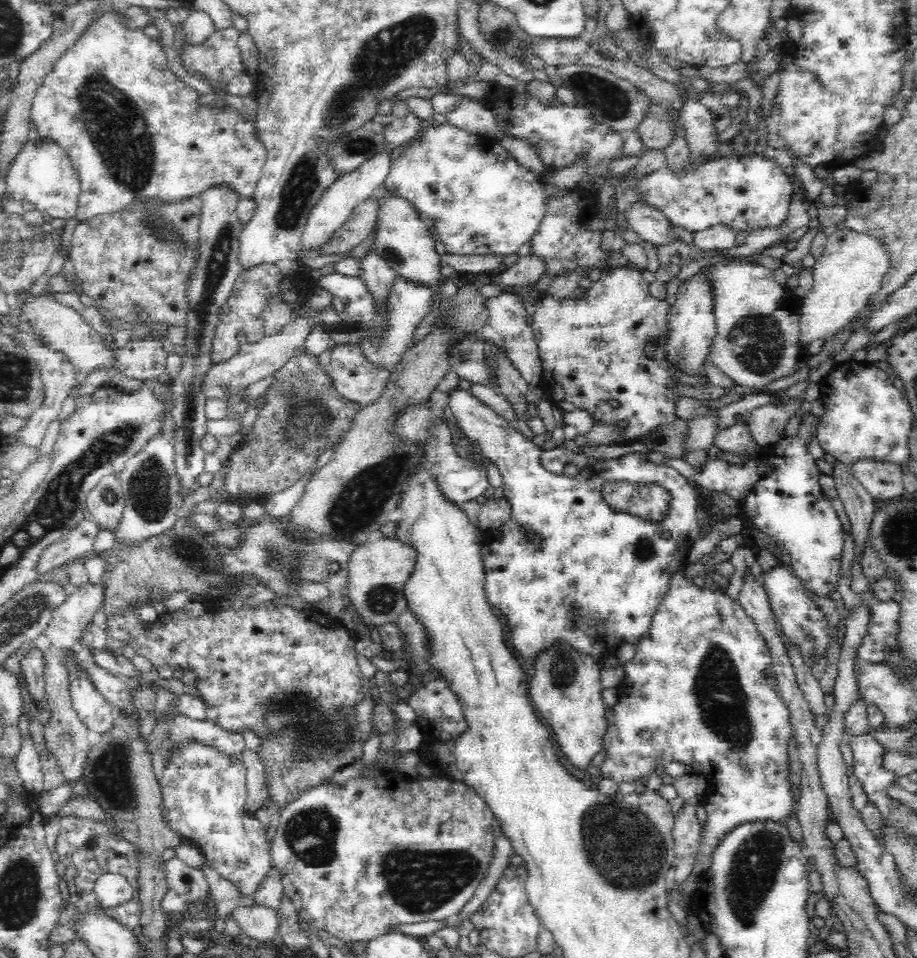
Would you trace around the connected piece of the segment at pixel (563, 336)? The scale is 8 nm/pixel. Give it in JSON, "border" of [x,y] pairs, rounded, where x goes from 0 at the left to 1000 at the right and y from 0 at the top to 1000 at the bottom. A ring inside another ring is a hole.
{"border":[[[666,279],[660,281],[650,290],[648,295],[639,303],[639,308],[632,313],[617,311],[610,313],[599,307],[592,307],[589,312],[583,315],[582,328],[580,328],[579,342],[586,358],[589,375],[591,376],[591,383],[593,383],[593,392],[591,399],[587,402],[597,415],[609,426],[613,427],[615,431],[624,428],[632,427],[639,428],[649,441],[660,441],[660,443],[670,443],[670,441],[679,441],[683,445],[683,458],[689,461],[696,461],[698,456],[701,456],[707,450],[714,450],[715,445],[724,443],[724,441],[735,441],[740,435],[737,433],[737,415],[744,412],[735,408],[737,405],[737,395],[735,395],[735,384],[731,383],[724,374],[724,353],[726,353],[726,342],[728,338],[727,328],[730,327],[730,317],[725,313],[718,313],[713,311],[708,305],[708,296],[700,290],[700,284],[695,281],[685,281],[684,279]],[[718,353],[718,365],[713,372],[704,372],[703,361],[708,354]],[[664,418],[672,418],[672,424],[667,425]]]}

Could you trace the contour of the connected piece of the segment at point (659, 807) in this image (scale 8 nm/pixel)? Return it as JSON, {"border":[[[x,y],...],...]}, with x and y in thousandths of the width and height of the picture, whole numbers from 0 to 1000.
{"border":[[[704,825],[696,831],[696,843],[715,863],[722,878],[724,878],[727,889],[735,889],[734,861],[736,860],[735,848],[728,835],[715,830],[713,826]]]}

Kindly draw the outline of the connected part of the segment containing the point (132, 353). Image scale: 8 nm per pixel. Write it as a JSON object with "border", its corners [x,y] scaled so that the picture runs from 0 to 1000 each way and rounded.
{"border":[[[144,353],[134,363],[128,364],[131,388],[146,397],[169,396],[182,388],[183,370],[177,357],[159,353]]]}

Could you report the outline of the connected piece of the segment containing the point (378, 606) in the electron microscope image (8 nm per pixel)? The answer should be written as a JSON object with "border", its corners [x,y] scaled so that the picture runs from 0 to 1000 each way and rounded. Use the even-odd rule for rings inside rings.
{"border":[[[410,558],[406,564],[395,567],[382,582],[379,621],[382,636],[388,644],[407,656],[429,650],[445,632],[442,623],[443,605],[449,601],[455,591],[454,573],[434,561]]]}

